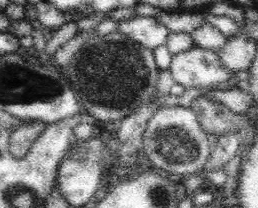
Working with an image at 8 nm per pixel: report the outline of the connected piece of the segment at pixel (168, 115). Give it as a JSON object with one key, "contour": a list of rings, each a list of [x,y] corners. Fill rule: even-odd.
{"contour":[[[179,104],[163,106],[153,114],[153,119],[149,119],[142,146],[152,163],[152,168],[162,172],[163,169],[169,168],[171,176],[194,174],[202,170],[210,156],[211,148],[193,108]]]}

